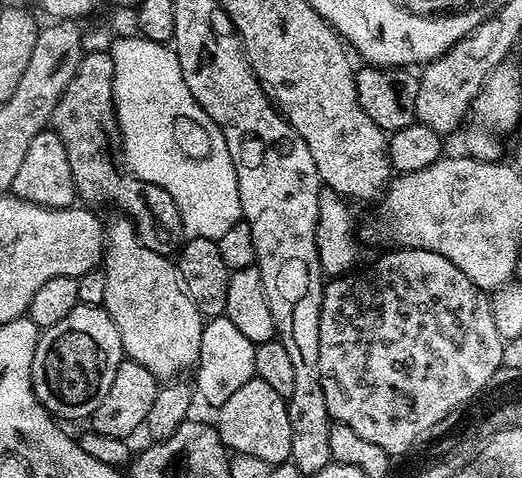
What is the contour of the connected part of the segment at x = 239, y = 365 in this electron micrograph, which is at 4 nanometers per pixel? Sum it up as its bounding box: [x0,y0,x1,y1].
[195,314,257,409]

